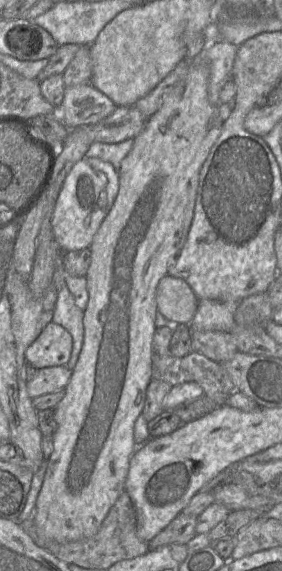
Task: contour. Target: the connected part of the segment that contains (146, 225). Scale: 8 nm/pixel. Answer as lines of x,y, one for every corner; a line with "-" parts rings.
196,57
186,77
169,93
162,107
151,115
143,130
134,138
134,144
119,168
119,191
115,201
94,235
90,245
91,263
86,274
88,303
84,310
84,341
78,361
72,376
65,388
65,396
54,408
54,419
57,429
53,435
53,452
48,459
48,467
43,484
34,507
34,523
39,535
45,536
57,543
69,543
89,538
97,533
109,510
120,494
125,490
129,462
137,447
134,440
134,425
142,413
147,387
152,378
152,343
156,331
155,318
157,310
156,289
159,281
168,274
168,268
173,259
183,247
194,216
195,201
199,186
201,167
209,155
211,147
216,142
224,121
218,107
213,105
208,97
209,68

